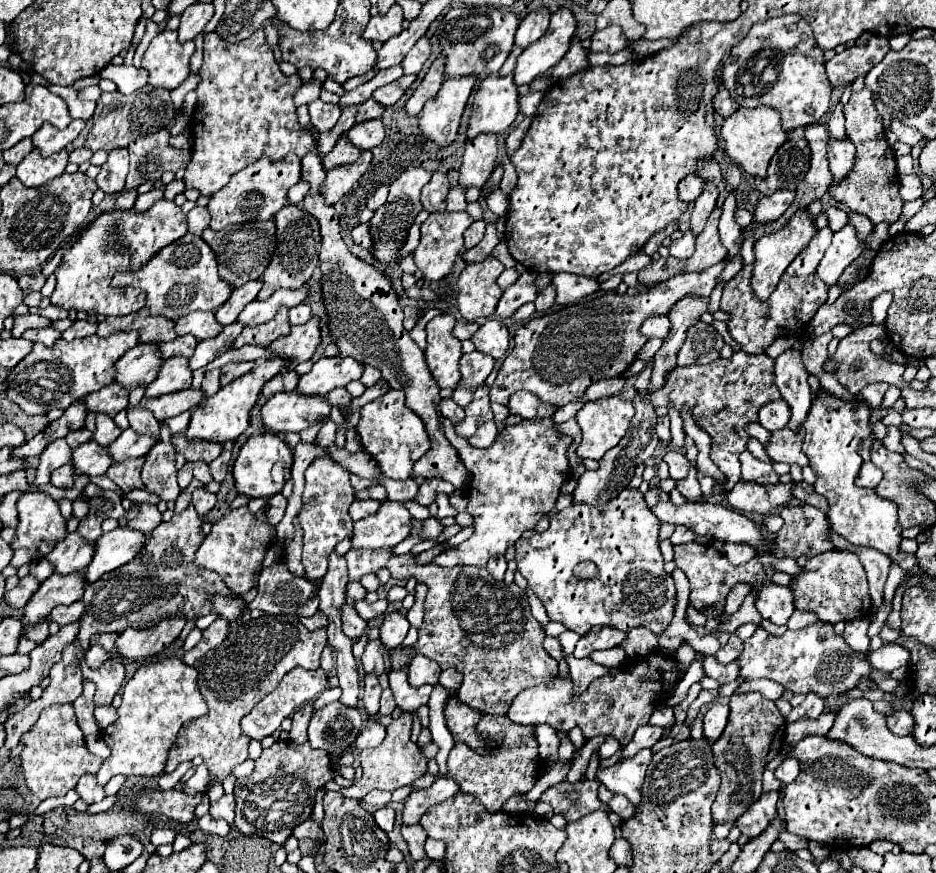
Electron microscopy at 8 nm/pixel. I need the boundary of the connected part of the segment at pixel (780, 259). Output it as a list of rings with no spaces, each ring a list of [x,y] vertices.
[[[800,209],[794,213],[794,217],[788,221],[788,225],[774,233],[774,235],[768,235],[768,237],[762,237],[760,241],[756,241],[754,245],[754,255],[756,255],[756,261],[754,261],[754,269],[752,269],[752,279],[750,279],[750,285],[752,285],[752,291],[754,295],[760,299],[760,301],[766,301],[768,295],[776,289],[782,273],[786,271],[786,267],[790,265],[790,261],[794,261],[794,257],[810,243],[810,239],[814,237],[816,233],[816,227],[812,223],[814,219],[808,215],[806,209]]]

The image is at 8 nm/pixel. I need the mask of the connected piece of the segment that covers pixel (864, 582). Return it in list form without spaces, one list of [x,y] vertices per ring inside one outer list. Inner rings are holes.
[[[826,551],[812,557],[800,575],[792,583],[796,609],[814,611],[824,623],[852,621],[858,617],[868,617],[872,611],[872,601],[868,593],[868,579],[862,563],[854,553],[848,551]]]

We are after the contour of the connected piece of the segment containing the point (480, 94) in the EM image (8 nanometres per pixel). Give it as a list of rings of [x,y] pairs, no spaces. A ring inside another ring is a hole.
[[[488,75],[474,95],[468,121],[468,139],[482,133],[504,133],[518,115],[518,89],[512,75]]]

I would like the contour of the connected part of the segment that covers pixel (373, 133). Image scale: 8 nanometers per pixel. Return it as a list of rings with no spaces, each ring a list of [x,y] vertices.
[[[380,119],[356,123],[346,135],[352,141],[352,145],[356,145],[358,149],[362,149],[362,151],[374,149],[384,139],[384,125],[382,125]]]

